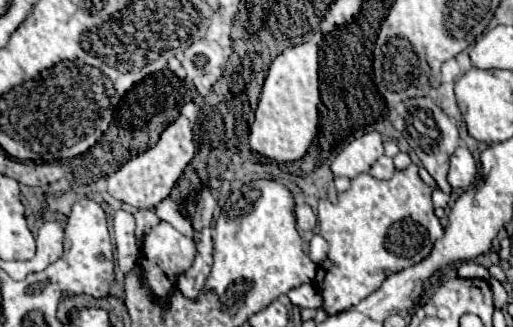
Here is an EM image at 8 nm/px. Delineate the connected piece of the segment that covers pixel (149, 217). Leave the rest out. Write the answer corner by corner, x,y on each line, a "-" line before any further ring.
136,210
134,212
134,218
136,218
136,240
138,240
138,246
142,246
142,238
144,234
156,226
160,222
160,218
152,212
152,210

